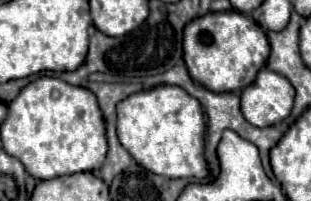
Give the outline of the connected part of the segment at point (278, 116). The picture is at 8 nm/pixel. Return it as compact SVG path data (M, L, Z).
M262 68L254 84L242 90L242 114L258 128L272 126L288 118L294 102L294 88L278 72Z

